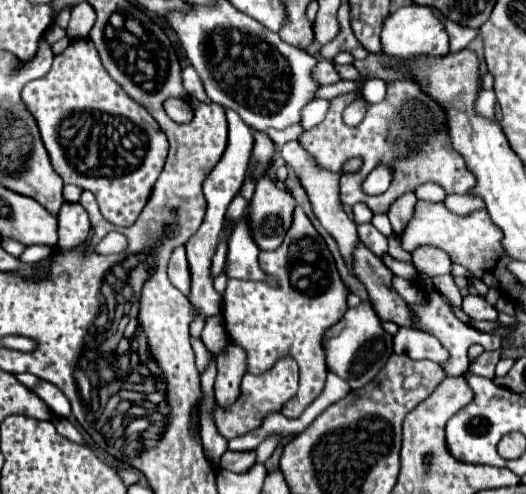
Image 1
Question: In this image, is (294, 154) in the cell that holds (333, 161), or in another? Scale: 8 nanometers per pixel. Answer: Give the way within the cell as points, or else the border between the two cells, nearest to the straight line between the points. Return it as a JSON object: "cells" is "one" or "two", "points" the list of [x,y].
{"cells":"two","points":[[298,141],[316,160],[318,167],[330,170],[332,173],[341,172],[344,164],[351,158],[361,158],[361,160]]}

